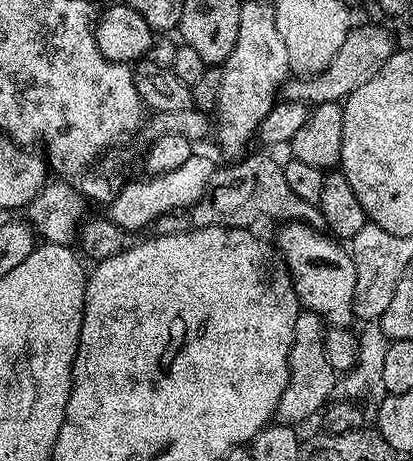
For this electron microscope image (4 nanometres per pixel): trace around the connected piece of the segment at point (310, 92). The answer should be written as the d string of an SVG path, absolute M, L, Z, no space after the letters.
M365 24L353 26L346 34L340 51L333 56L333 60L319 74L312 76L294 75L284 83L281 94L289 102L306 102L316 106L325 102L341 102L357 88L371 79L394 54L395 44L389 31L381 26Z

